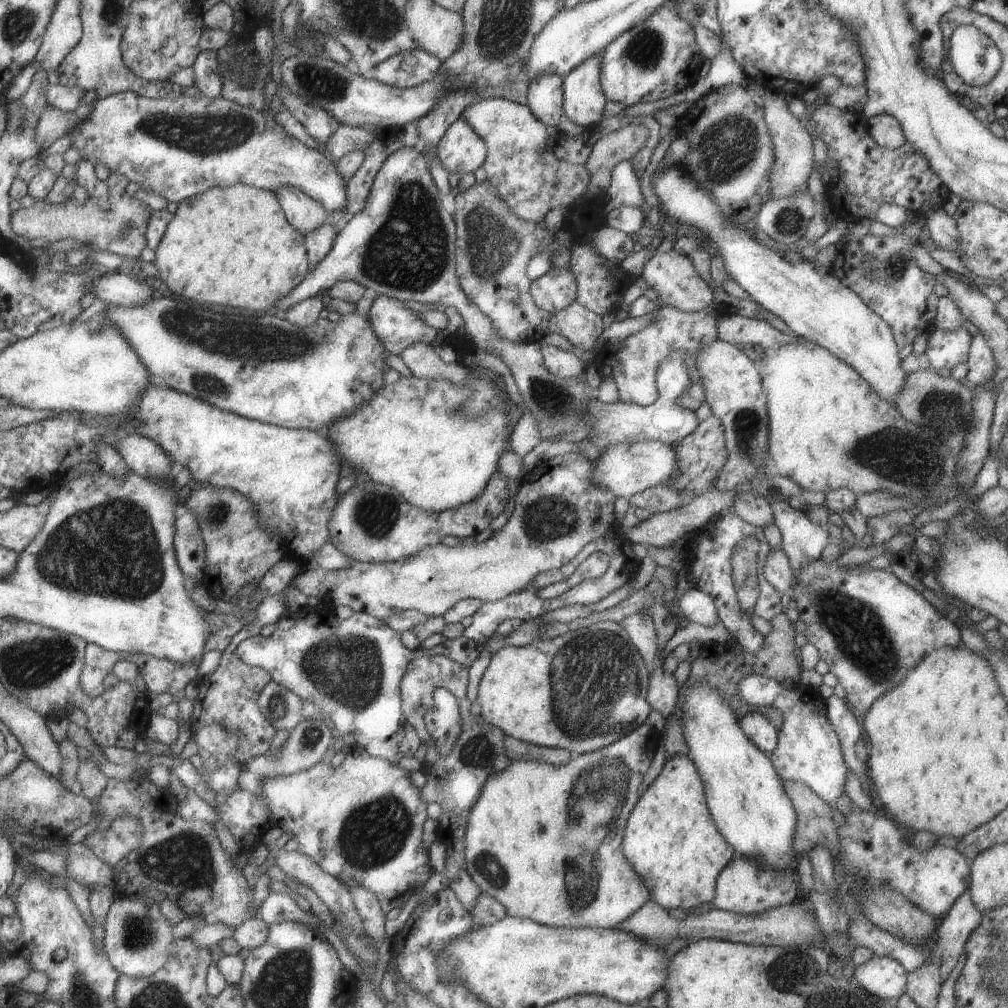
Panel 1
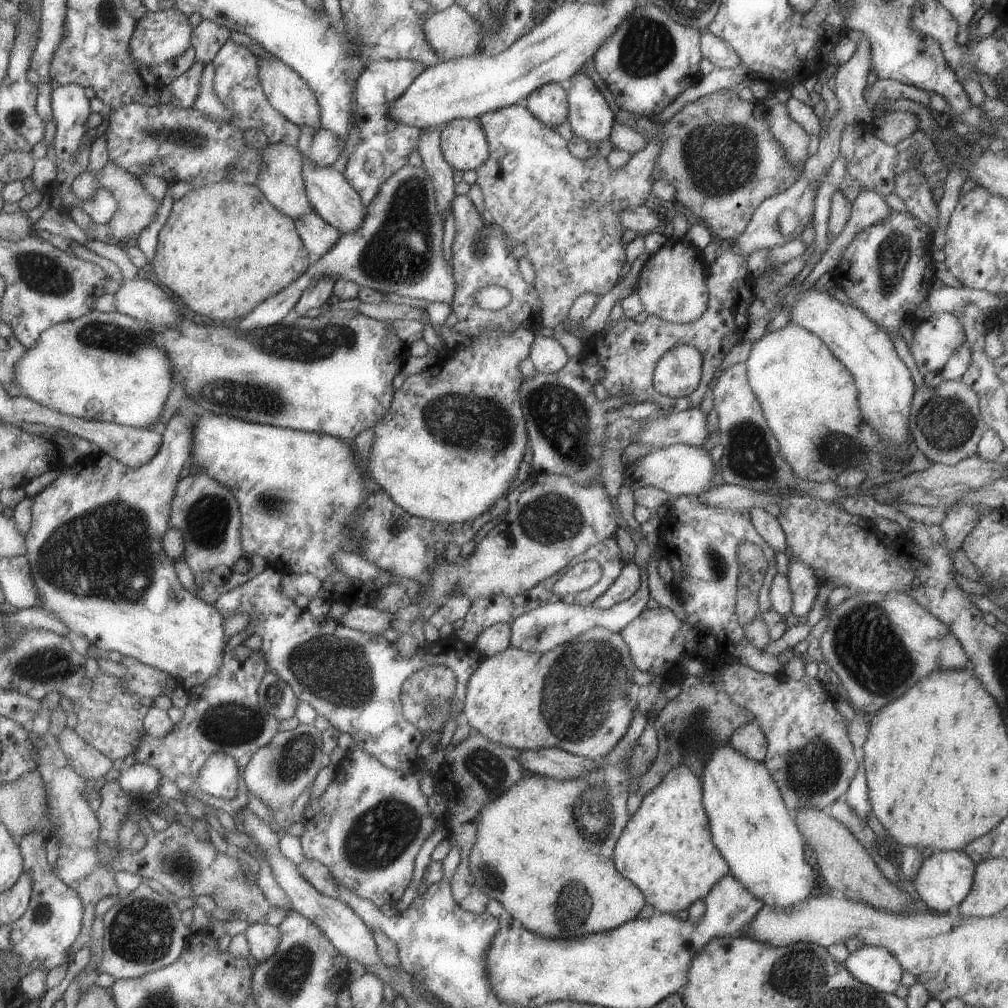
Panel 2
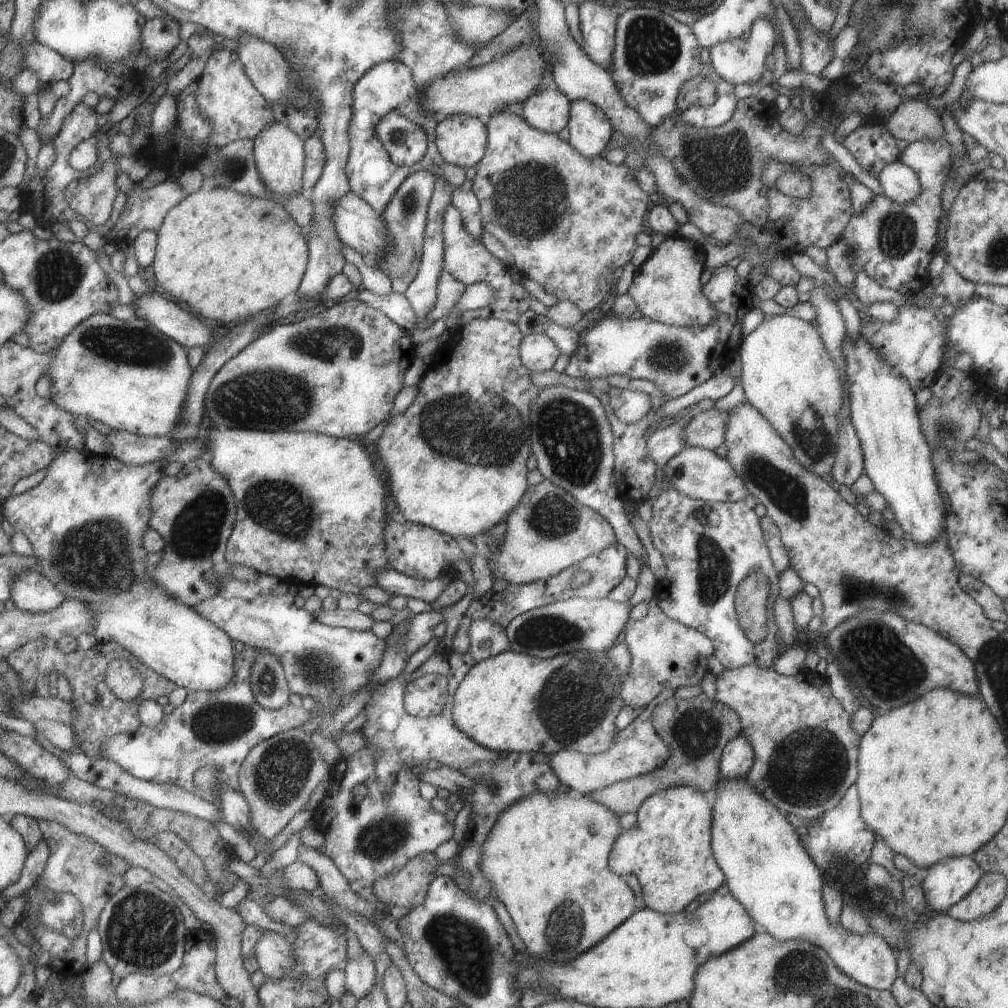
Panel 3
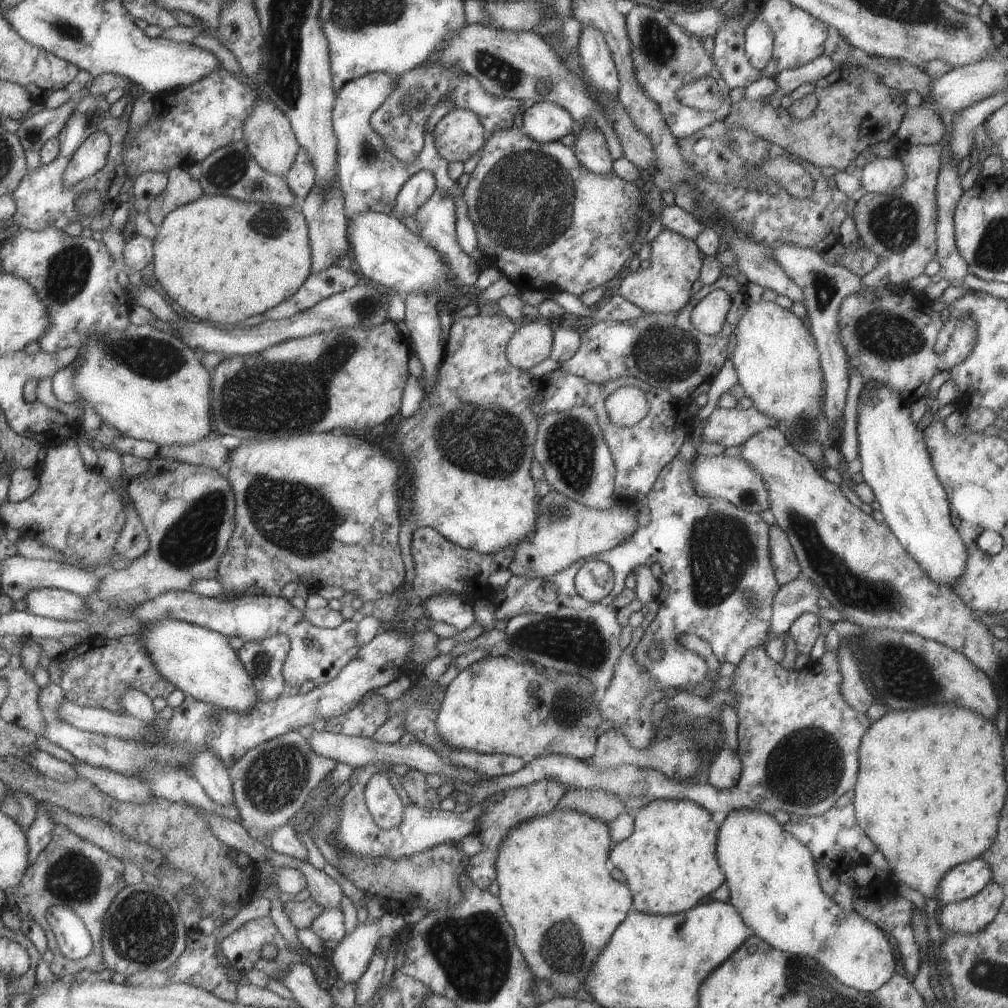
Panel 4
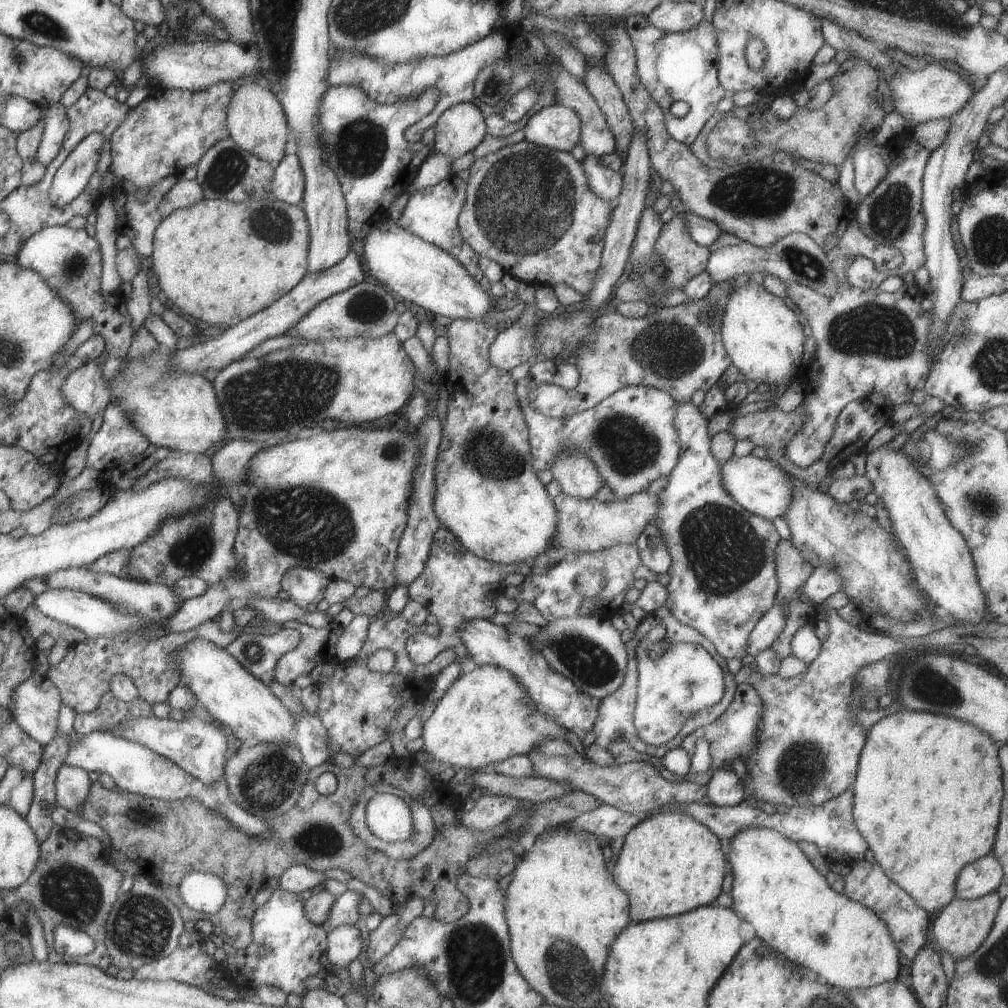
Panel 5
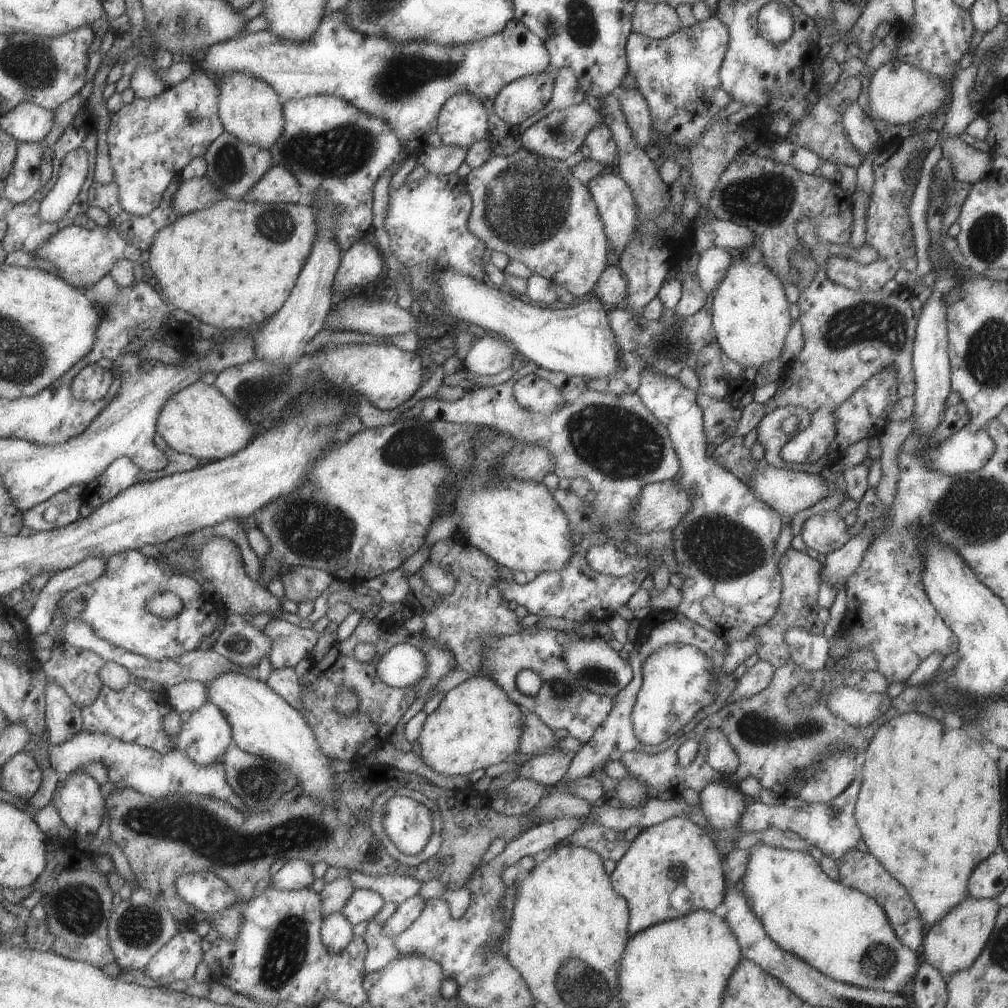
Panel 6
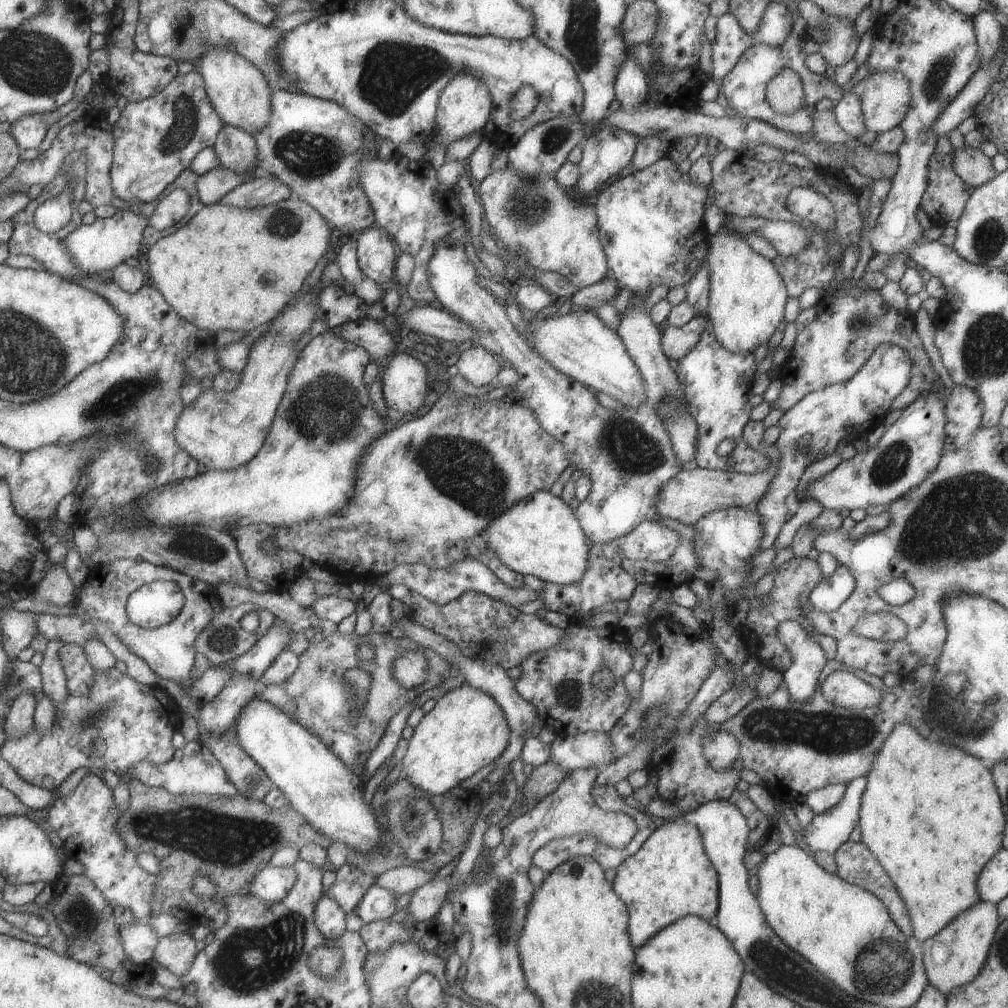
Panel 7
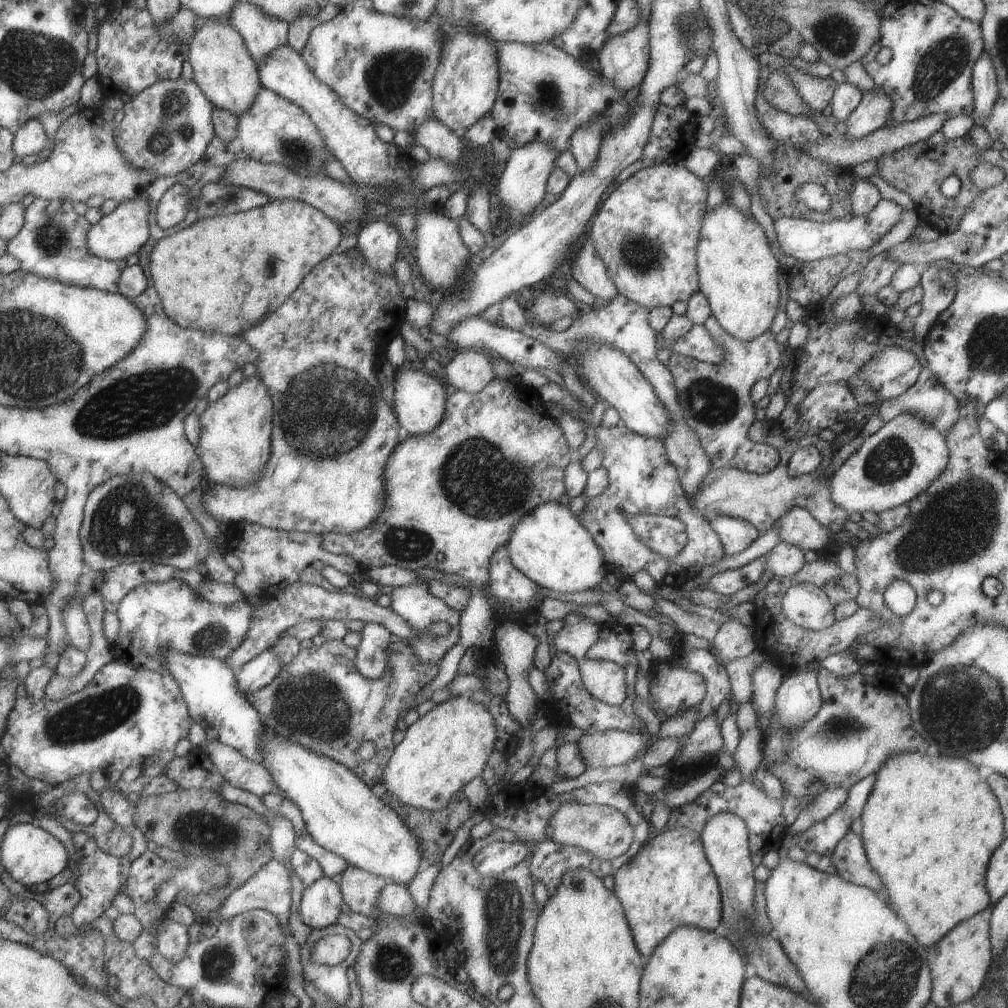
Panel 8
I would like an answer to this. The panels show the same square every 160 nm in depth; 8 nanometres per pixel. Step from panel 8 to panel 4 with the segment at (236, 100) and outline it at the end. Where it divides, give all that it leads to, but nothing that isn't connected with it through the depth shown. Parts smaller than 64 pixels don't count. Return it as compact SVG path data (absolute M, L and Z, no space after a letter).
M257 98L255 104L251 106L243 126L241 126L241 141L251 158L263 168L268 174L285 177L287 170L293 166L295 154L300 150L299 144L293 136L293 130L289 124L289 120L283 115L283 112L274 106L269 100Z

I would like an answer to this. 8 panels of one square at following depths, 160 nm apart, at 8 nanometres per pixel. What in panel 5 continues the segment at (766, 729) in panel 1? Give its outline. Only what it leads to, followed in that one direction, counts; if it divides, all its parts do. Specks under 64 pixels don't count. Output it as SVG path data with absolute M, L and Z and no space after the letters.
M717 769L706 782L706 795L711 805L732 807L743 800L742 781L733 769Z

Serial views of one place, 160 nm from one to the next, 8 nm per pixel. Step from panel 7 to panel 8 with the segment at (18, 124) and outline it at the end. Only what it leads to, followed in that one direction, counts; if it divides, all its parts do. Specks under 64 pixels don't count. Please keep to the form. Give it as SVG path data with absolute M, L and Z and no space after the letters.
M30 119L21 124L12 136L11 150L13 150L14 155L21 158L30 155L37 156L45 148L53 150L55 144L55 140L47 138L43 124L36 119Z

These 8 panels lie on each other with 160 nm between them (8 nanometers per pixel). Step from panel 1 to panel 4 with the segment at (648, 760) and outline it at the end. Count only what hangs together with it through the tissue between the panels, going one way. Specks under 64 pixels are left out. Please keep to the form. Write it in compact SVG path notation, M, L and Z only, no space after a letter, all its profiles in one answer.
M554 809L517 824L507 833L499 833L503 840L496 839L501 841L495 862L499 885L499 896L496 898L535 982L546 982L559 997L563 993L573 996L583 989L585 974L589 972L591 964L595 964L595 958L609 942L609 936L632 909L628 886L610 876L608 853L613 845L607 830L605 823L583 812Z

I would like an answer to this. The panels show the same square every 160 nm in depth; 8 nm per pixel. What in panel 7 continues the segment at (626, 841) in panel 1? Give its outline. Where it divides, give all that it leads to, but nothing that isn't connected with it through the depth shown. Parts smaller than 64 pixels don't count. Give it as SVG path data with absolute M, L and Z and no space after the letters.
M679 820L659 821L657 828L647 837L647 840L616 866L616 875L612 880L612 889L624 902L628 912L628 933L631 944L636 949L658 930L687 915L695 915L713 922L718 909L718 880L716 870L707 858L702 845L699 829Z

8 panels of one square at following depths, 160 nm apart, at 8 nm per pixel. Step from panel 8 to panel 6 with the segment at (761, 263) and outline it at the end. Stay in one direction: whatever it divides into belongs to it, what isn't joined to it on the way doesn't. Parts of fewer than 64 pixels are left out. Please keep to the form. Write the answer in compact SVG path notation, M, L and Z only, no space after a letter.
M734 254L723 280L708 300L715 342L743 368L759 368L764 362L779 359L783 340L791 326L788 308L779 278L761 262L750 264L744 255Z

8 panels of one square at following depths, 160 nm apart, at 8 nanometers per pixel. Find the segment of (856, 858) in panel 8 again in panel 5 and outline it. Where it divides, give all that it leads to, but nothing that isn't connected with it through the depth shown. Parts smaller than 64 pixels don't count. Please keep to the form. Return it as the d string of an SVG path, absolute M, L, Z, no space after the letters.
M859 861L853 864L851 871L844 876L843 894L852 901L872 910L884 923L893 939L895 948L912 962L917 951L925 944L929 920L927 913L897 884L891 882L877 863Z

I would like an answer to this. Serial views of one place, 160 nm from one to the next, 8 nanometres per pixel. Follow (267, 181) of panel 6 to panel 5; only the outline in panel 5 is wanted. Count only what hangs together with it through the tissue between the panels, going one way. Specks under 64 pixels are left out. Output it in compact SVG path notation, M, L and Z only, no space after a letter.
M296 153L286 154L274 168L272 198L296 205L303 198L305 177Z

